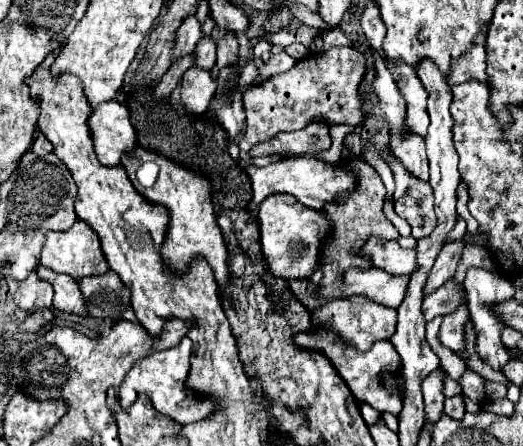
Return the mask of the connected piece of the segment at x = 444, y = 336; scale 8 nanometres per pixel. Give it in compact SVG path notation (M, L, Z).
M460 306L458 310L450 312L444 316L440 332L438 332L438 340L442 346L450 348L450 350L464 350L466 342L464 342L464 322L466 322L468 310L466 306Z

